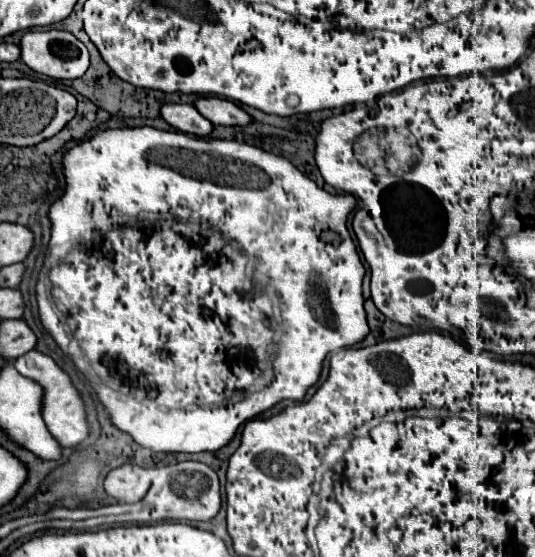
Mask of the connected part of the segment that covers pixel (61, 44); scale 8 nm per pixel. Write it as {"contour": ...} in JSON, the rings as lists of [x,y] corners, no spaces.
{"contour":[[[38,30],[38,32],[26,32],[22,42],[22,60],[38,74],[56,78],[56,80],[74,80],[84,76],[84,72],[90,66],[90,52],[72,32],[66,30]]]}

